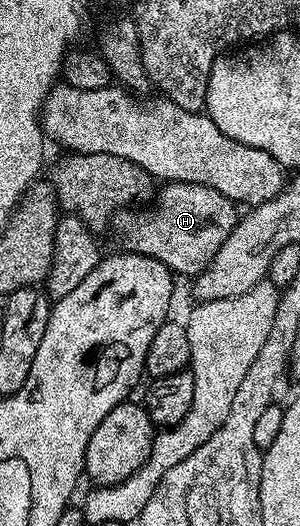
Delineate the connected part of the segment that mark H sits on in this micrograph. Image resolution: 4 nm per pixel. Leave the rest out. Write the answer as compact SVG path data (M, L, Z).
M168 182L164 187L167 188L158 192L153 205L136 210L136 215L131 209L118 212L113 228L128 252L159 259L176 276L197 276L213 261L217 249L225 245L225 237L233 233L241 218L240 212L235 212L236 204L229 197L209 185Z

